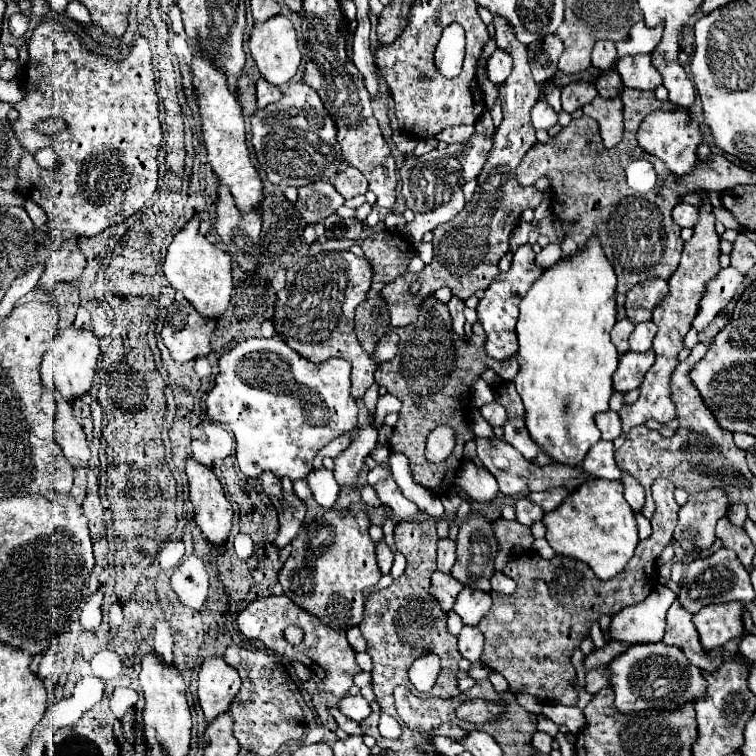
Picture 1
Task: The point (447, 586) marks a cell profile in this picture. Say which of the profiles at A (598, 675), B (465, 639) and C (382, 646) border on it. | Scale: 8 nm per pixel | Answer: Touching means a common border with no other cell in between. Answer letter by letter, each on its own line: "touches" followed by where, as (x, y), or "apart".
A: apart
B: apart
C: touches (434, 595)

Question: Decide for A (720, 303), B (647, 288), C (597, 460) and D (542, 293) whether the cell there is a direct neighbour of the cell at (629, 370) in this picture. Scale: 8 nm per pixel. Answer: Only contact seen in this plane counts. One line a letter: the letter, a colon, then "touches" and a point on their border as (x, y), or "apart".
A: apart
B: apart
C: apart
D: touches (614, 372)

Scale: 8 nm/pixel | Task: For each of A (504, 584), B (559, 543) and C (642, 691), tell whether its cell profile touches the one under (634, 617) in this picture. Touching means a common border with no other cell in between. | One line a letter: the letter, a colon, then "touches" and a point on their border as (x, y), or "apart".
A: apart
B: apart
C: touches (647, 642)

